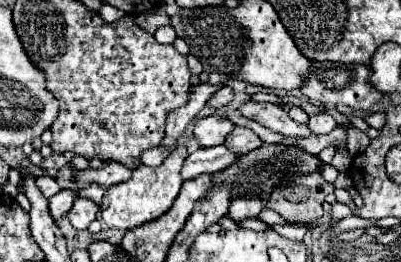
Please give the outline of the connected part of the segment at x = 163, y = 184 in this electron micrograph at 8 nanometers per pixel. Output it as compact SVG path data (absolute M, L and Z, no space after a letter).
M178 145L162 165L158 167L146 167L146 165L140 165L138 169L134 169L132 177L124 183L118 183L118 185L112 185L108 187L102 203L100 203L100 215L104 219L104 223L108 227L114 227L114 229L122 229L122 231L128 231L128 229L136 229L148 221L154 221L158 217L162 217L174 203L174 199L178 197L180 193L180 187L182 187L182 175L180 175L180 169L182 169L182 163L186 159L186 147L184 145Z

